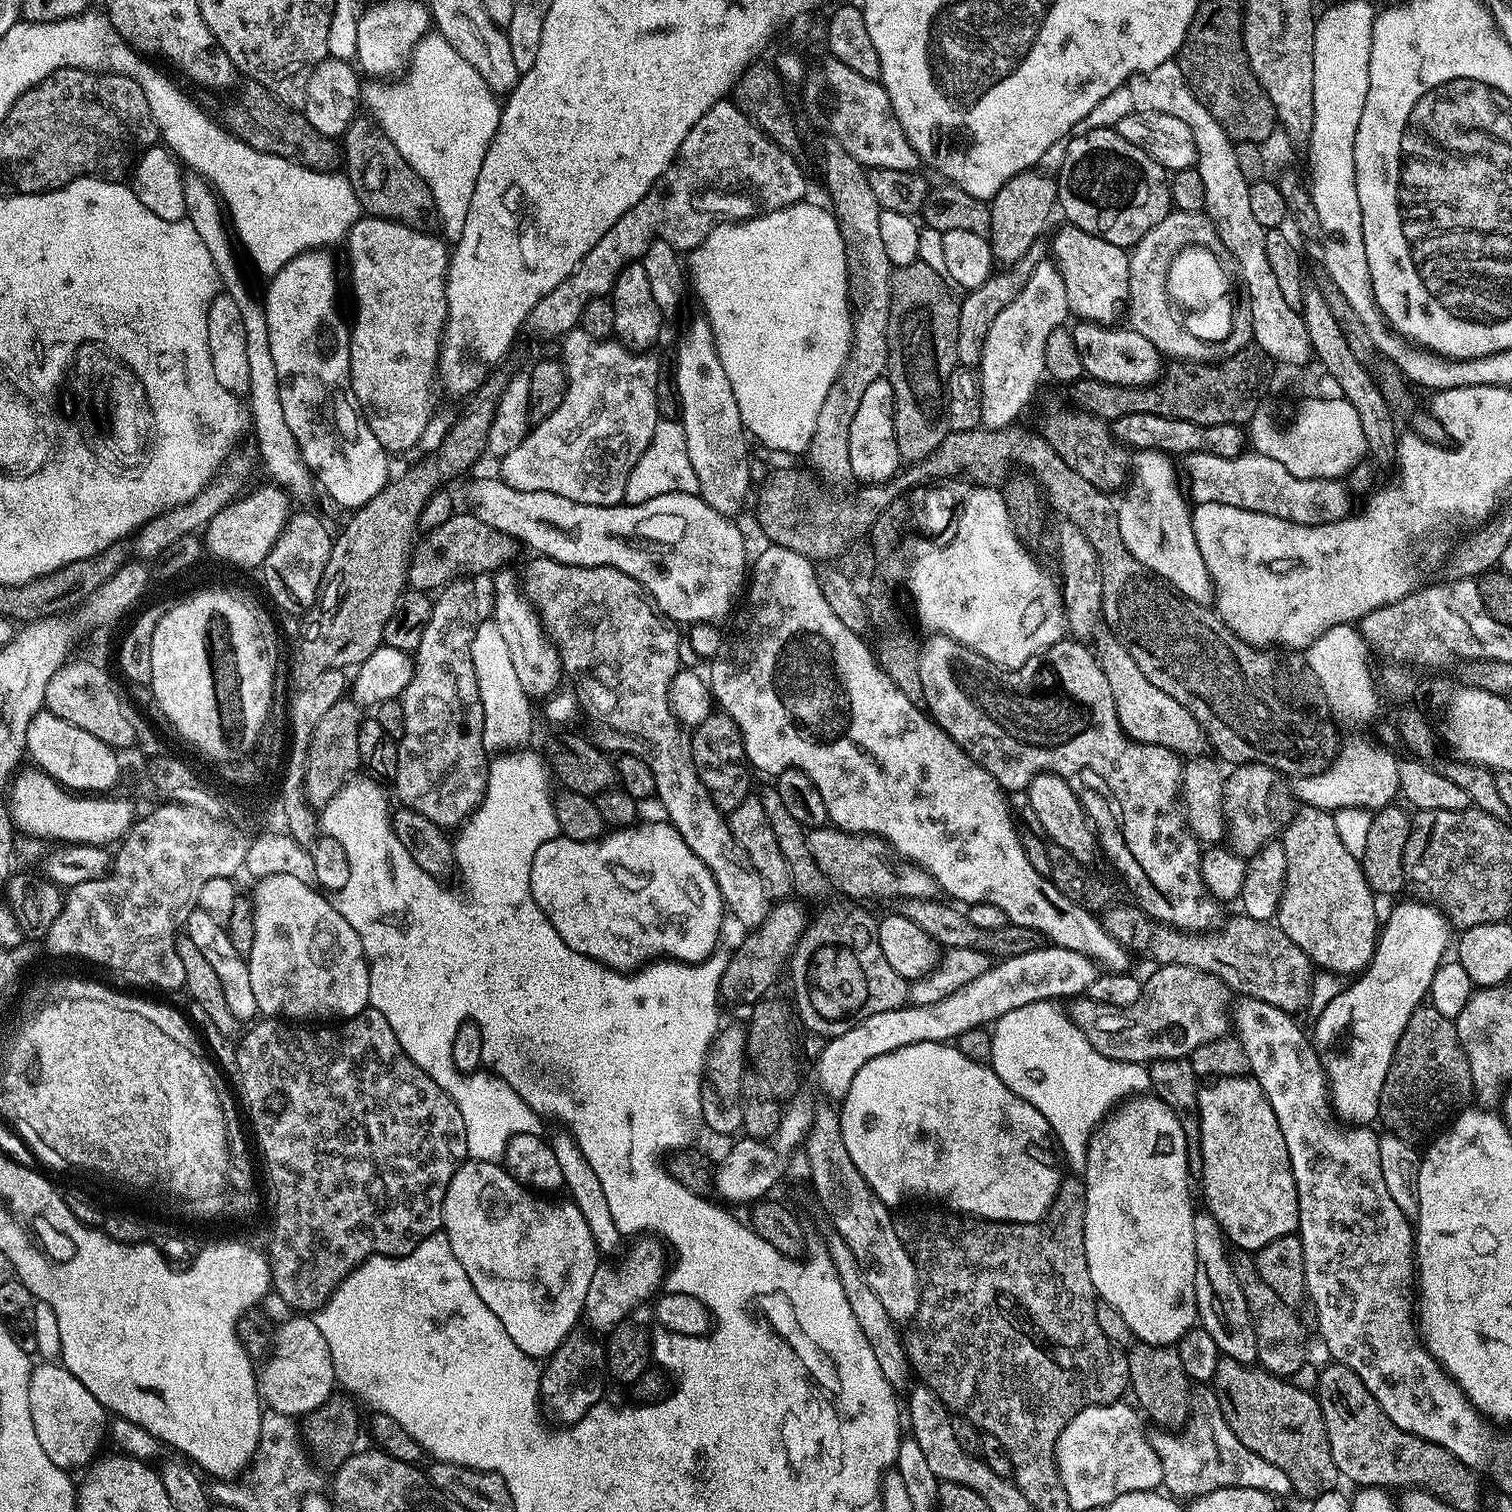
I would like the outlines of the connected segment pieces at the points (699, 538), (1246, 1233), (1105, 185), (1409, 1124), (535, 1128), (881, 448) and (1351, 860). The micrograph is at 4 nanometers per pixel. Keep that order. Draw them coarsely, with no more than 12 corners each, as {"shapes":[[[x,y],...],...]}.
{"shapes":[[[481,482],[482,522],[634,578],[677,625],[737,607],[745,533],[699,494],[590,506]],[[1251,1075],[1199,1089],[1206,1211],[1254,1254],[1300,1226]],[[1113,127],[1072,136],[1064,220],[1128,250],[1173,211],[1170,176]],[[1416,1008],[1379,1123],[1417,1142],[1473,1103],[1455,1019]],[[461,1073],[448,1096],[468,1156],[495,1163],[543,1119],[495,1073]],[[870,382],[848,427],[847,467],[881,484],[900,471],[894,390]],[[1331,811],[1284,829],[1275,923],[1317,969],[1372,961],[1378,900]]]}

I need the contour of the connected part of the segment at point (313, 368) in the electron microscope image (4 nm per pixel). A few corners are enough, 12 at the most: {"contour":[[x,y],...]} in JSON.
{"contour":[[326,252],[262,298],[286,426],[336,504],[388,485]]}

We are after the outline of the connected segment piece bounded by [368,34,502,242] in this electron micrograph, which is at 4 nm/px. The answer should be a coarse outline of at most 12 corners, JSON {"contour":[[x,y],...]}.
{"contour":[[439,34],[369,98],[462,238],[500,125],[492,87]]}

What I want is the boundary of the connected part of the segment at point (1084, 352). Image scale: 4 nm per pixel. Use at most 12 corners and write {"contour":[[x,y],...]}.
{"contour":[[1076,322],[1085,373],[1120,387],[1150,385],[1162,354],[1127,326]]}

